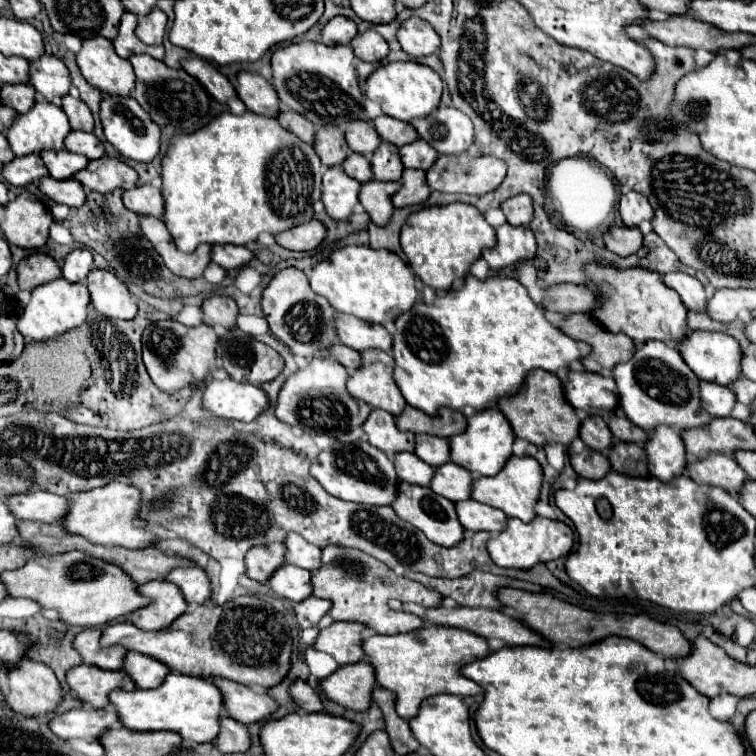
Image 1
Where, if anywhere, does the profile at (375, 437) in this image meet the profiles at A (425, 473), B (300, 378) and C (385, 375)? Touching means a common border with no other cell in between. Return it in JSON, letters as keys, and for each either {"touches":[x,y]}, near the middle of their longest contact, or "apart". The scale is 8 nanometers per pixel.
{"A":{"touches":[402,451]},"B":{"touches":[367,418]},"C":{"touches":[385,411]}}

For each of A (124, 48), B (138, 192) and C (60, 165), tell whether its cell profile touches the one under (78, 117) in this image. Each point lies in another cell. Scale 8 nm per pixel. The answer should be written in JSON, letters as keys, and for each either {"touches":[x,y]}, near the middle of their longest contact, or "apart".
{"A":"apart","B":"apart","C":"apart"}

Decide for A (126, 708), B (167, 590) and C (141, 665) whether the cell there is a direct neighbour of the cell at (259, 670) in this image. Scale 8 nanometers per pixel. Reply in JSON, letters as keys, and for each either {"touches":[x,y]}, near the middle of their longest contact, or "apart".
{"A":{"touches":[189,674]},"B":{"touches":[156,629]},"C":{"touches":[151,657]}}

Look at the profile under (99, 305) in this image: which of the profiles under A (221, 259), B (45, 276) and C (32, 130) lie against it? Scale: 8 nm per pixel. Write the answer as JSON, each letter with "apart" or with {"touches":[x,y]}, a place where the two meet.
{"A":"apart","B":"apart","C":"apart"}

